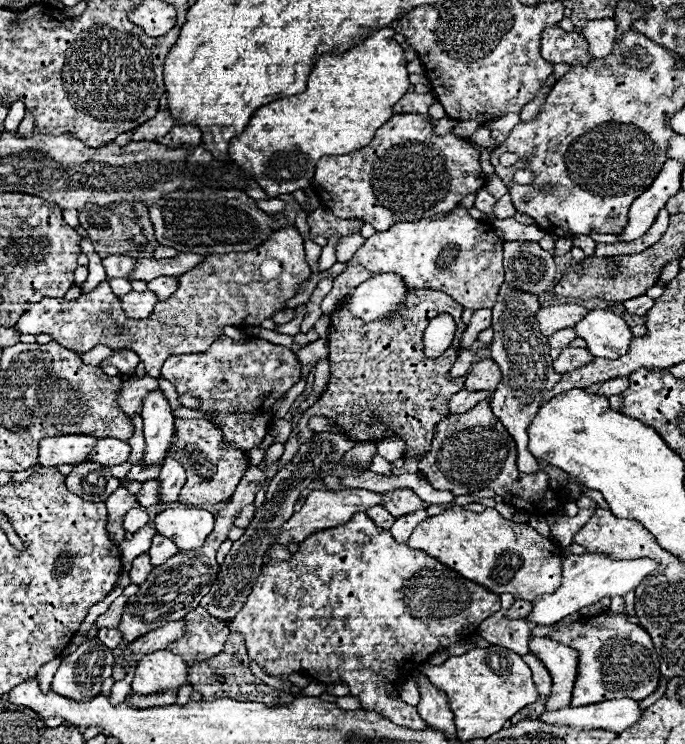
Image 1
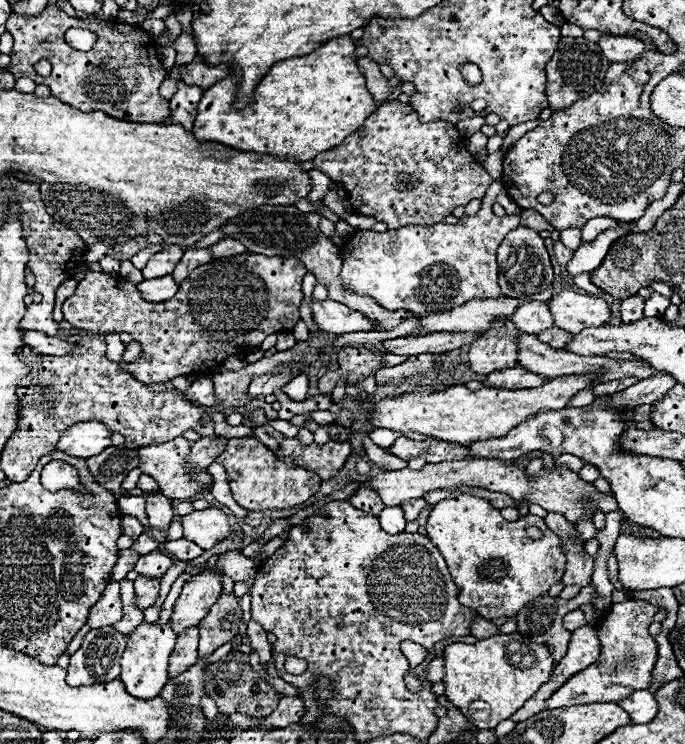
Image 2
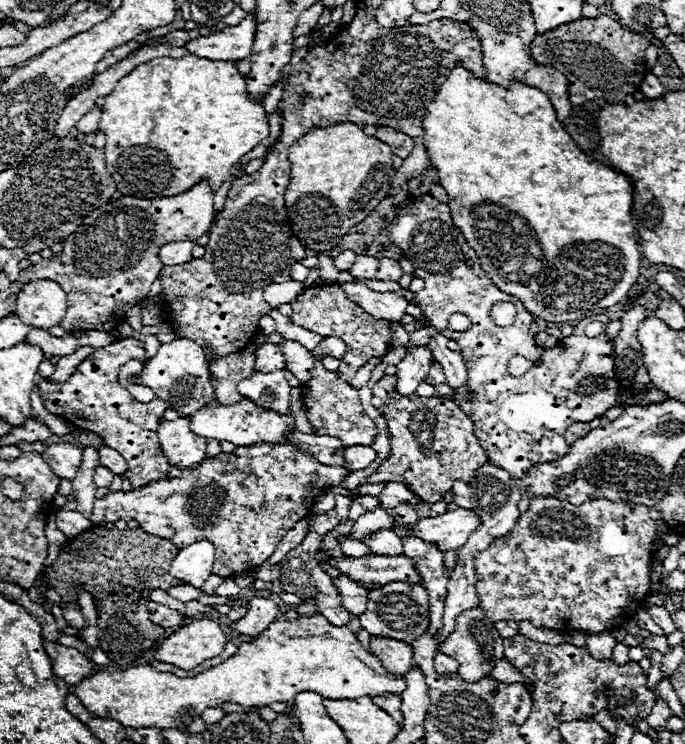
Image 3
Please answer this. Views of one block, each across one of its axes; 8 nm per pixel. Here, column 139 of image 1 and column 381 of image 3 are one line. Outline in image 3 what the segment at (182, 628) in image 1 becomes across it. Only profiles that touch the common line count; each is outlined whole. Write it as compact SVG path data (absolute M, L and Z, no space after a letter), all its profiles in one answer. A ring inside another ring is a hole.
M372 636L372 650L382 660L382 666L394 674L396 678L406 678L410 670L414 670L414 652L412 646L392 638Z

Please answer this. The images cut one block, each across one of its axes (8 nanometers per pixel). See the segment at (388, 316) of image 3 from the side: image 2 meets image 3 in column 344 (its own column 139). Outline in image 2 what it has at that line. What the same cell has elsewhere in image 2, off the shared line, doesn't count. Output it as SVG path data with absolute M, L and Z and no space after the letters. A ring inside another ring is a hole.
M172 276L142 280L140 284L136 284L136 288L140 290L140 294L144 294L144 298L148 298L148 302L166 302L178 290Z

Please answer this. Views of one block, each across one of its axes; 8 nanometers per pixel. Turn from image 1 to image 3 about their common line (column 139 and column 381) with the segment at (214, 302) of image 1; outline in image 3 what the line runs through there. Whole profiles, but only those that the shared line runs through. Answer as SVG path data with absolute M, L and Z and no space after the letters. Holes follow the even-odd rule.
M322 284L304 288L292 302L294 314L292 322L320 336L338 336L346 342L348 352L340 360L338 376L342 380L352 380L360 366L364 366L372 356L384 356L390 350L390 322L376 320L368 312L364 312L356 302L352 302L346 292L338 284Z

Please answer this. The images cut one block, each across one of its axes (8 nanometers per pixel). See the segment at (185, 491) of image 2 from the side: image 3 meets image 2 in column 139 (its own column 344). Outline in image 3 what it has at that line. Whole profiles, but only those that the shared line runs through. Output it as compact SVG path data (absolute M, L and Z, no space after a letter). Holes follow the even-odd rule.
M350 446L344 450L344 458L346 458L344 468L356 472L368 468L376 460L376 450L372 446Z

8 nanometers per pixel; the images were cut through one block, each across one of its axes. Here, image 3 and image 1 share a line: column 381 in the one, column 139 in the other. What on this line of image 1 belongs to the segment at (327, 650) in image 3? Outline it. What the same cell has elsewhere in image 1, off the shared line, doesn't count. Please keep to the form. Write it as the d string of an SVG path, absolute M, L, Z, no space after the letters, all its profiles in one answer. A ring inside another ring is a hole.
M156 650L146 654L136 670L132 680L132 692L148 696L156 690L178 688L186 682L186 664L178 654L168 650Z

